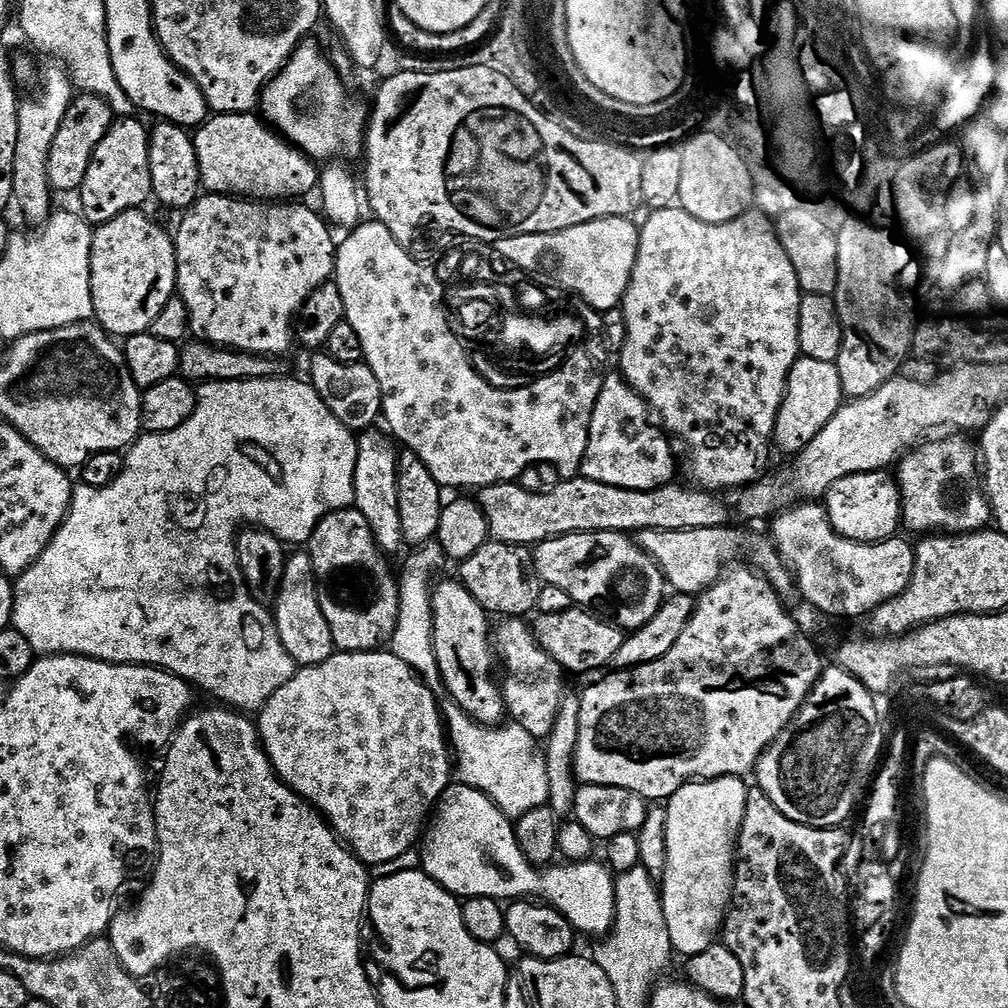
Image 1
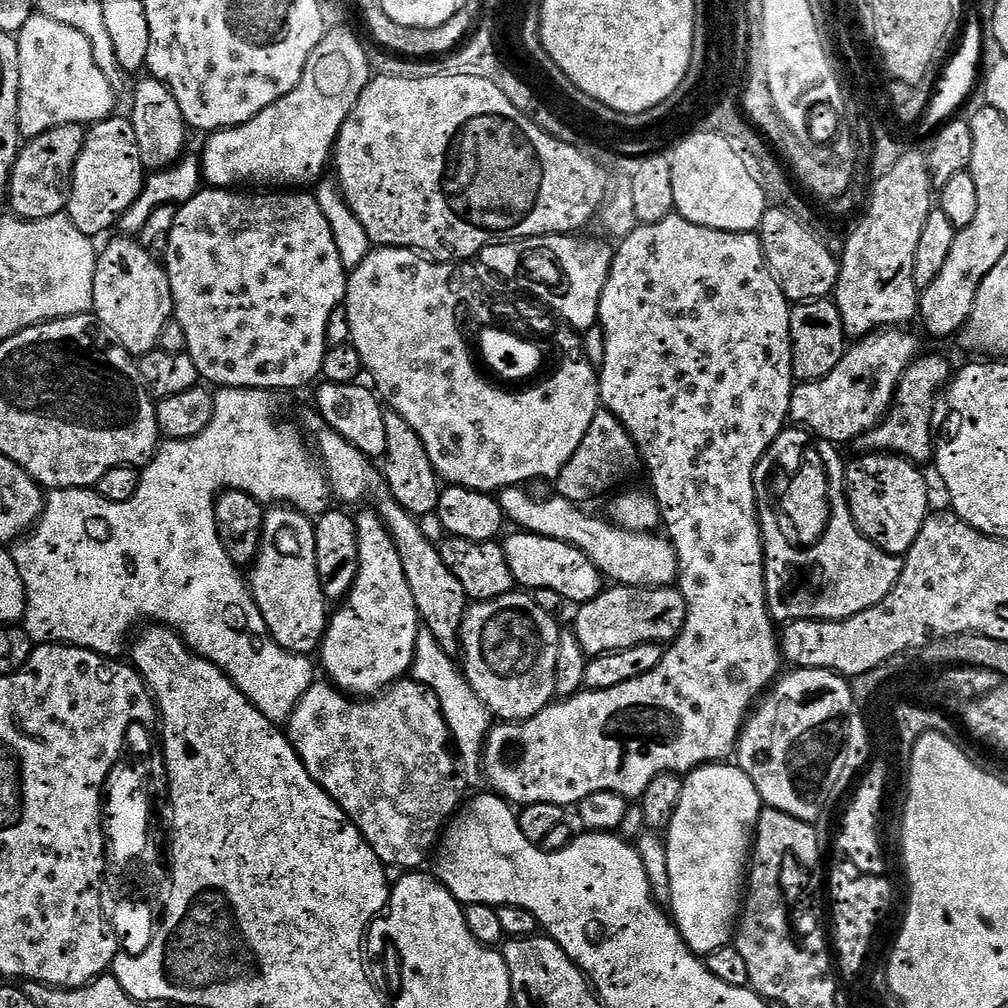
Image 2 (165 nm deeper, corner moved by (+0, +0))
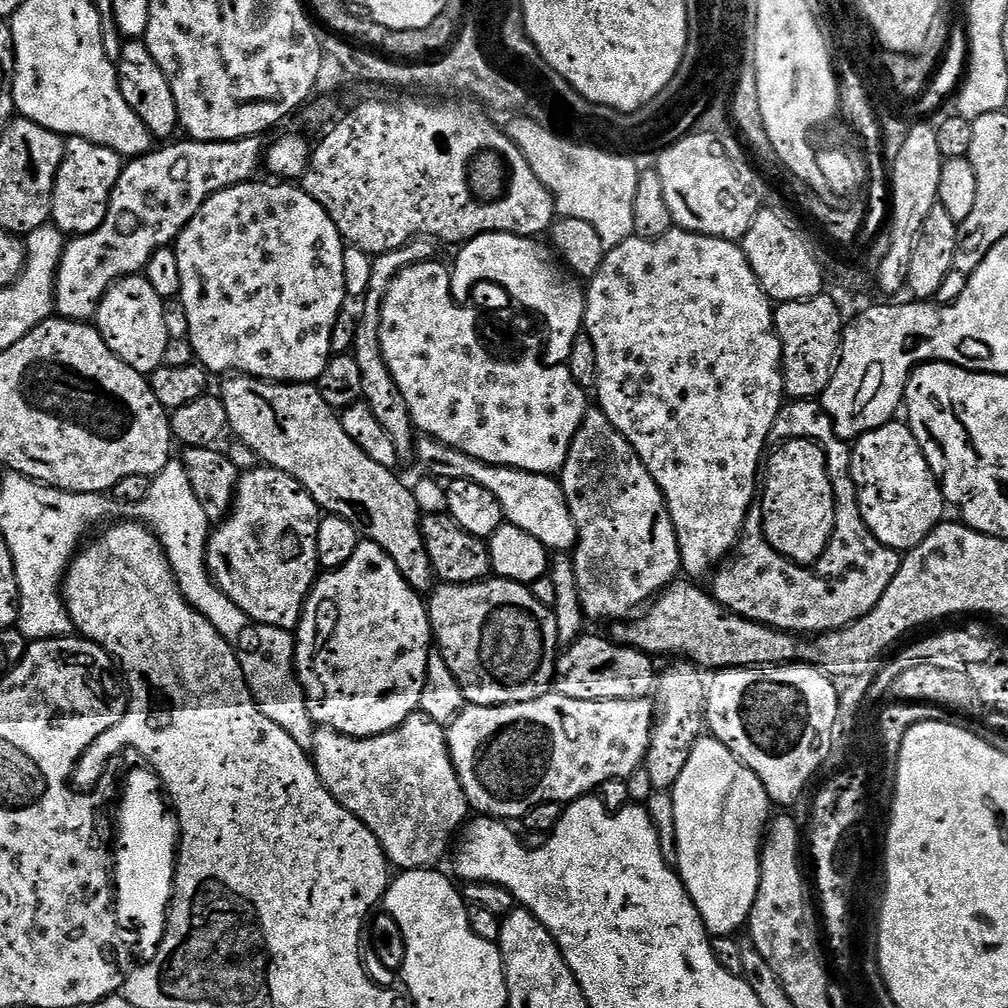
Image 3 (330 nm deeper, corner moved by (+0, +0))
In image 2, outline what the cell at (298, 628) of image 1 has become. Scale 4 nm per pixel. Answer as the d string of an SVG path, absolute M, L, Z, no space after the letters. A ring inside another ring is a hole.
M272 506L264 513L264 533L262 534L262 542L260 543L260 552L256 555L256 563L251 565L252 580L250 576L250 587L252 589L252 597L258 606L258 610L262 614L262 618L266 622L269 634L274 638L274 642L278 642L278 646L282 646L288 652L297 652L300 656L311 657L313 653L319 649L320 644L324 640L324 632L328 629L328 621L330 619L330 604L324 599L324 591L320 585L318 578L318 566L316 565L316 555L314 554L314 538L316 537L316 525L303 512L299 512L297 508L291 506Z

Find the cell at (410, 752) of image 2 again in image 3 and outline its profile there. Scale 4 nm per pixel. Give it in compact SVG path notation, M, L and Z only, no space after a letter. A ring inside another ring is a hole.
M419 710L410 714L394 730L370 738L354 738L333 728L317 727L314 746L310 750L320 781L328 787L330 795L356 820L360 820L378 838L385 856L397 869L435 869L444 855L449 855L454 837L463 829L470 816L470 805L462 782L448 753L445 725L434 722L430 714Z

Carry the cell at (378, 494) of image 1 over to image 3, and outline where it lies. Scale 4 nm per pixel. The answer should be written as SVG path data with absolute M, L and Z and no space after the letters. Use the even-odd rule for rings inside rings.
M367 538L361 539L358 550L354 550L350 562L346 562L341 568L331 569L325 576L328 577L324 580L324 592L313 590L308 593L308 599L304 602L304 612L300 615L300 623L294 632L296 676L300 679L300 685L306 698L306 706L312 715L312 722L321 728L333 728L359 740L378 734L386 734L402 722L406 722L406 718L410 718L410 714L420 707L422 690L426 682L426 670L428 669L428 654L434 644L432 623L428 620L428 609L425 601L422 599L421 593L415 592L406 582L406 578L402 578L402 574L398 574L398 566L394 566L390 554L386 554L386 550L382 550L382 546L378 546Z

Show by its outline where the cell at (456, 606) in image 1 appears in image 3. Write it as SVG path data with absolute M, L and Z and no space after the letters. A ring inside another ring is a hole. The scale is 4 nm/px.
M232 374L225 380L228 381L218 389L218 395L226 406L231 435L236 435L235 439L246 445L256 455L257 461L295 478L325 513L346 518L359 530L361 537L382 546L382 550L390 554L394 566L398 566L398 574L406 578L415 592L431 593L434 588L434 573L430 554L420 533L422 513L416 505L415 491L409 485L407 488L395 476L397 473L393 469L378 466L378 462L374 462L374 458L370 458L370 454L366 454L366 450L362 450L354 442L354 438L346 434L346 430L342 430L337 409L326 406L315 383L273 382L243 374Z

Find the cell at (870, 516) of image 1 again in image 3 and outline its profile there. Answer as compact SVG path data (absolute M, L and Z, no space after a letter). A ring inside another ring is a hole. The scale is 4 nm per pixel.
M907 423L884 424L878 430L867 432L855 441L852 448L852 477L862 518L866 518L866 526L870 526L878 542L895 548L901 554L918 547L934 531L936 525L945 519L946 501L944 493L940 490L940 482L932 473L932 467L926 462L926 454L922 446L918 446Z

